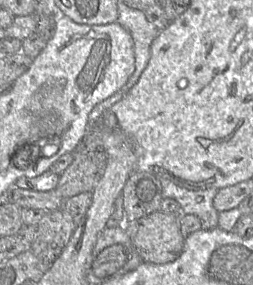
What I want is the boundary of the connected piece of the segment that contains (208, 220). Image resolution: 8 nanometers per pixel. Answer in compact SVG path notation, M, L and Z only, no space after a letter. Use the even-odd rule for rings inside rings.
M159 177L163 198L176 200L182 214L192 214L201 221L201 229L211 230L218 227L219 212L213 206L216 188L190 189L163 177Z

